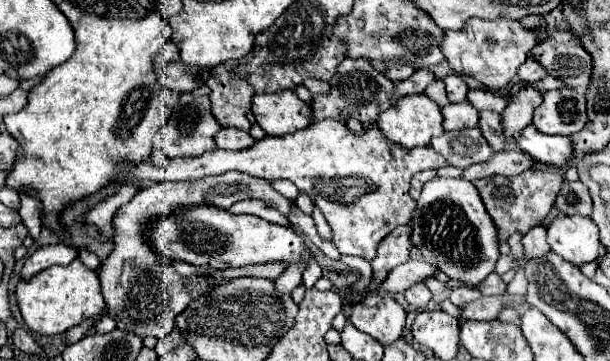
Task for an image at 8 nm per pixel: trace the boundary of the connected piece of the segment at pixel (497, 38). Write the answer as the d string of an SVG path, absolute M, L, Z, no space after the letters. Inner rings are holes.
M471 18L461 30L447 30L443 38L443 54L451 68L457 74L479 80L489 90L503 90L513 82L517 68L527 60L531 50L539 44L539 38L533 30L525 28L519 20L497 18L497 20L481 20Z

